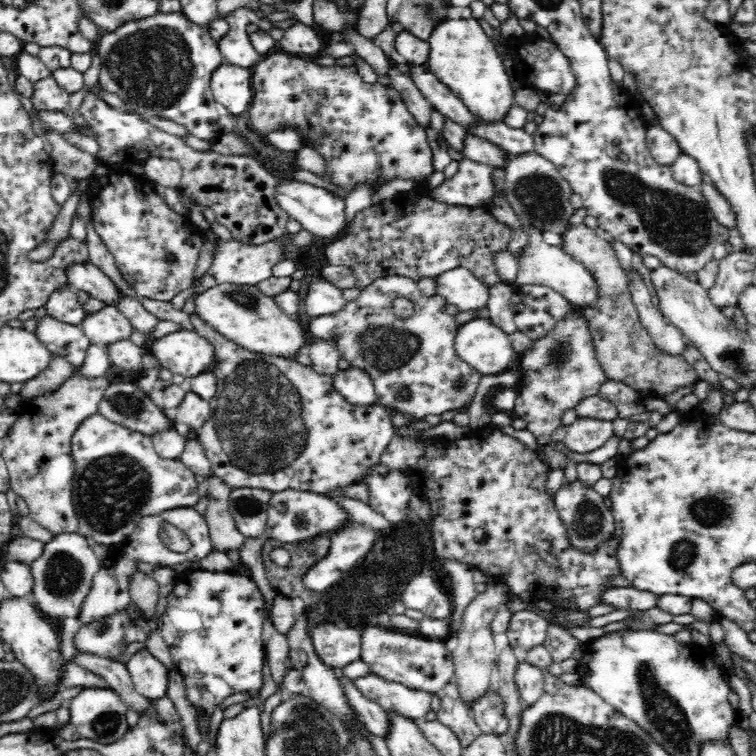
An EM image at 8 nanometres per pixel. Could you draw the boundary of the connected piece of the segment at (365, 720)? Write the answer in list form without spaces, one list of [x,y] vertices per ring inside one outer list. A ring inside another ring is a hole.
[[[340,674],[340,681],[344,687],[344,695],[350,701],[356,718],[364,724],[366,730],[374,736],[386,739],[390,732],[390,717],[376,701],[367,699],[356,687],[352,680]]]

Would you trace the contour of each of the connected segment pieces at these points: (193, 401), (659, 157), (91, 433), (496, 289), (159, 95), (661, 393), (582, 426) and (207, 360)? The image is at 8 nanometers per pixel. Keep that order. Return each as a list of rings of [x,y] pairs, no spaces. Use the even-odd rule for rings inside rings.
[[[189,389],[177,409],[175,426],[189,436],[194,436],[194,430],[199,429],[211,416],[209,402]]]
[[[649,124],[646,131],[647,148],[660,165],[671,165],[683,153],[678,142],[659,124]]]
[[[100,413],[83,420],[71,441],[75,464],[72,499],[78,514],[78,533],[91,542],[108,548],[118,546],[136,531],[142,518],[160,515],[166,510],[193,507],[201,498],[196,475],[179,458],[160,458],[151,436],[116,424]]]
[[[503,283],[494,284],[489,288],[489,299],[487,308],[491,321],[506,334],[512,334],[517,330],[514,322],[511,300],[514,294],[514,287]]]
[[[182,11],[180,12],[161,12],[154,14],[148,18],[142,20],[136,20],[131,22],[126,22],[123,26],[120,26],[118,30],[112,33],[107,33],[100,38],[98,46],[94,50],[98,53],[102,64],[100,64],[100,78],[99,83],[102,89],[113,92],[117,94],[125,104],[133,109],[138,114],[143,114],[146,117],[149,116],[160,116],[160,118],[167,118],[172,120],[172,122],[177,122],[178,124],[185,126],[191,136],[196,136],[201,140],[204,140],[210,145],[212,145],[220,135],[220,130],[218,128],[217,122],[219,116],[222,115],[223,109],[219,103],[215,101],[213,97],[213,92],[211,91],[211,78],[212,74],[224,63],[221,56],[218,42],[212,39],[209,34],[209,28],[207,26],[198,26],[194,22],[191,22]]]
[[[569,223],[568,228],[562,232],[561,236],[561,246],[566,254],[581,262],[594,277],[598,286],[598,299],[593,306],[590,306],[590,314],[585,315],[585,317],[591,330],[598,362],[606,373],[607,380],[616,380],[628,385],[632,390],[637,391],[640,400],[650,397],[663,398],[672,392],[676,392],[678,388],[696,384],[699,381],[699,376],[691,362],[686,361],[683,355],[664,353],[662,349],[654,345],[652,335],[648,333],[648,329],[640,321],[640,315],[629,290],[627,274],[620,266],[616,251],[612,248],[611,243],[602,239],[601,236],[597,236],[596,231],[586,227],[584,223],[576,226]]]
[[[578,418],[566,428],[563,439],[565,447],[570,452],[584,454],[600,448],[613,434],[612,421],[594,418]]]
[[[180,328],[154,339],[151,347],[159,364],[173,374],[182,374],[187,380],[207,373],[216,362],[214,345],[195,330]]]

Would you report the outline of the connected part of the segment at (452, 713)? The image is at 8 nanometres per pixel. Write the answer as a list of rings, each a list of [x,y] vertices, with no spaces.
[[[454,680],[435,694],[440,698],[437,719],[456,734],[465,749],[474,742],[477,736],[483,734],[482,729],[476,724],[469,707],[461,699],[460,691]]]

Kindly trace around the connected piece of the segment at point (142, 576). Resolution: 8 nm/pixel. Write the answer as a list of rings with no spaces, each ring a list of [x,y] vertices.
[[[134,571],[129,578],[129,593],[132,602],[140,608],[142,617],[149,621],[153,618],[156,604],[160,599],[158,593],[158,583],[148,574]]]

